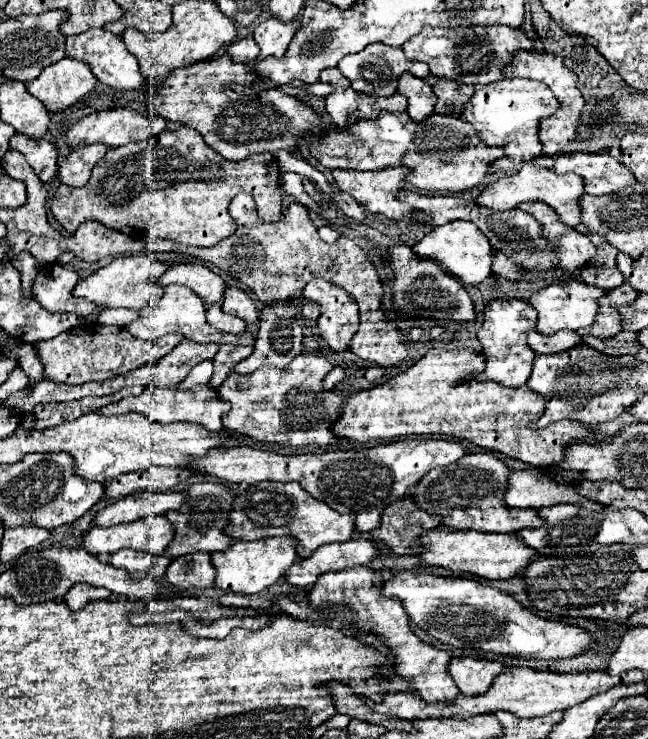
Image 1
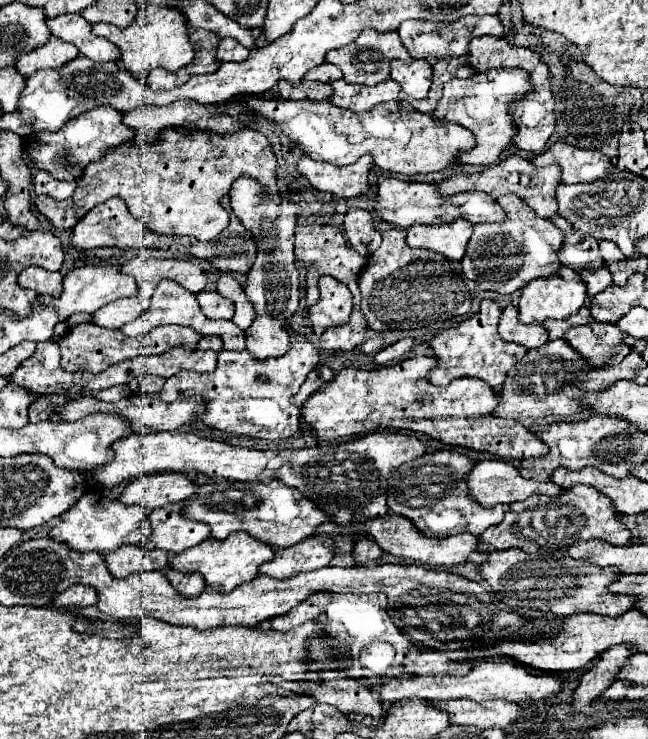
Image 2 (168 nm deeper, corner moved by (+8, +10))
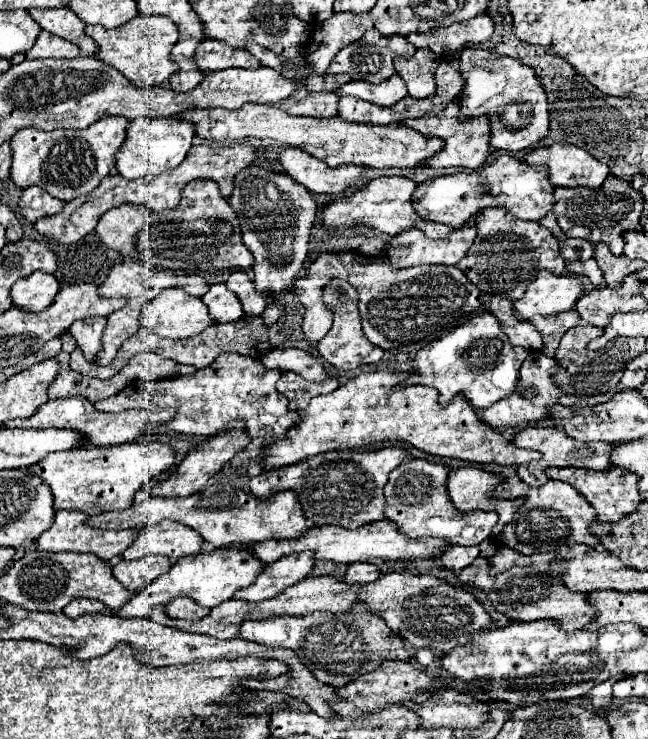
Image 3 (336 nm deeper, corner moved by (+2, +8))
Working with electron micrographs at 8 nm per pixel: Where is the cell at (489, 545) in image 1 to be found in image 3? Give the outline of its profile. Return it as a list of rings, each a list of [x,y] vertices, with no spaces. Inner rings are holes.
[[[377,520],[373,524],[365,524],[355,530],[333,526],[333,524],[317,526],[317,528],[313,526],[305,536],[301,536],[301,540],[267,540],[265,544],[253,544],[249,548],[253,550],[257,558],[261,558],[263,564],[271,564],[281,556],[287,556],[293,552],[305,552],[305,550],[313,550],[317,560],[333,560],[333,562],[351,564],[351,562],[365,562],[371,558],[387,558],[387,560],[431,558],[443,552],[445,546],[447,544],[443,540],[413,540],[405,536],[405,532],[401,532],[399,526],[393,524],[391,520]]]

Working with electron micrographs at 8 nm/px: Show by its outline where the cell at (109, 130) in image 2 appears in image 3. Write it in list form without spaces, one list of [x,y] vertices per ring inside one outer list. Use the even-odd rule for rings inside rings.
[[[123,116],[101,118],[85,130],[69,132],[41,132],[35,128],[23,128],[11,138],[11,176],[19,188],[43,186],[47,192],[51,192],[51,196],[61,200],[73,200],[81,194],[89,194],[115,168],[115,154],[119,152],[127,136],[125,128],[127,120]]]

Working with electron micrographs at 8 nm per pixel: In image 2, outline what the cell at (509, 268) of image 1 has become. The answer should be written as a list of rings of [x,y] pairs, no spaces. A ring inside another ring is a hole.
[[[515,194],[501,196],[497,202],[503,206],[507,218],[497,224],[477,224],[473,228],[473,236],[467,242],[467,254],[461,260],[461,270],[469,280],[483,284],[483,290],[513,294],[527,286],[527,282],[539,276],[553,276],[559,270],[561,262],[557,252],[563,244],[563,232],[549,220],[539,218]]]

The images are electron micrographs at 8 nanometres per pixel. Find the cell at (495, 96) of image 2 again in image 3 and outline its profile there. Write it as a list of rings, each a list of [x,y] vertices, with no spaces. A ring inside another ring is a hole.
[[[455,98],[437,116],[423,116],[423,118],[415,118],[415,120],[403,120],[403,124],[411,126],[413,130],[419,130],[425,136],[437,136],[437,138],[445,140],[445,148],[437,156],[431,156],[427,160],[427,166],[433,166],[433,168],[439,168],[439,166],[441,168],[463,166],[463,168],[469,168],[469,170],[477,170],[491,156],[489,116],[483,114],[483,116],[475,116],[475,118],[467,120],[467,118],[459,118],[459,112],[461,112],[461,104],[459,104],[459,98]]]

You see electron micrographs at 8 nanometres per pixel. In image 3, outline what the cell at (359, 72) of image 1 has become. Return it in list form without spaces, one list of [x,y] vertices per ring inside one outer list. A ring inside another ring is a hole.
[[[369,30],[363,34],[361,40],[341,48],[341,52],[337,52],[331,66],[327,68],[327,72],[345,72],[351,76],[351,80],[365,80],[371,84],[381,84],[383,80],[387,80],[395,74],[393,58],[397,58],[397,56],[411,58],[415,54],[415,50],[417,48],[413,48],[413,44],[409,44],[405,40],[405,36],[381,36],[377,30]]]

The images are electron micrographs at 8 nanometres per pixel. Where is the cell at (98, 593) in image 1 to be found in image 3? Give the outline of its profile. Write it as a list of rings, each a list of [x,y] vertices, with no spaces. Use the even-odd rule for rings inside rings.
[[[77,598],[77,600],[71,600],[63,608],[63,614],[69,618],[81,616],[81,614],[91,614],[91,612],[105,612],[105,604],[101,604],[99,600],[93,600],[93,598]]]

